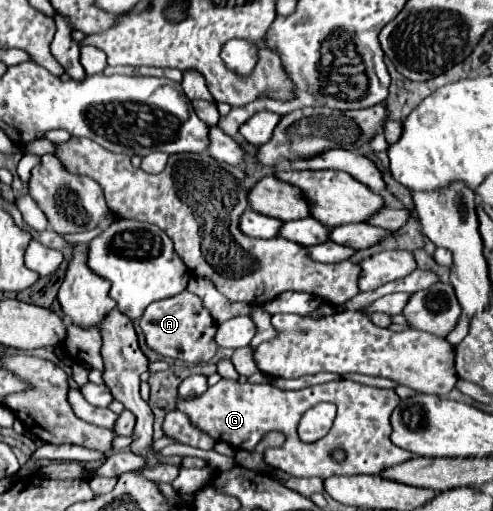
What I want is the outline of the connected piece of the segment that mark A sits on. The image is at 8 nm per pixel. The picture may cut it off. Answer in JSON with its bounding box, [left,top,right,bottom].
[140,290,218,364]

